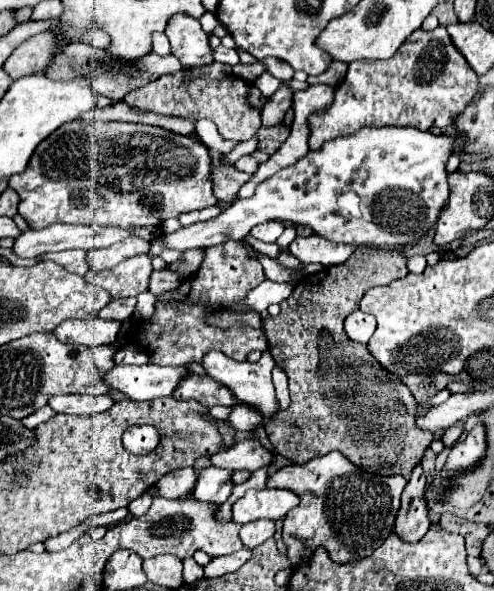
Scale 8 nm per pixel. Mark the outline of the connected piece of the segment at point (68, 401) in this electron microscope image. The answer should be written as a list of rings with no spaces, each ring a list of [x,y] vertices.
[[[54,395],[50,397],[48,405],[56,413],[70,413],[70,415],[94,415],[110,409],[114,399],[110,395]]]

